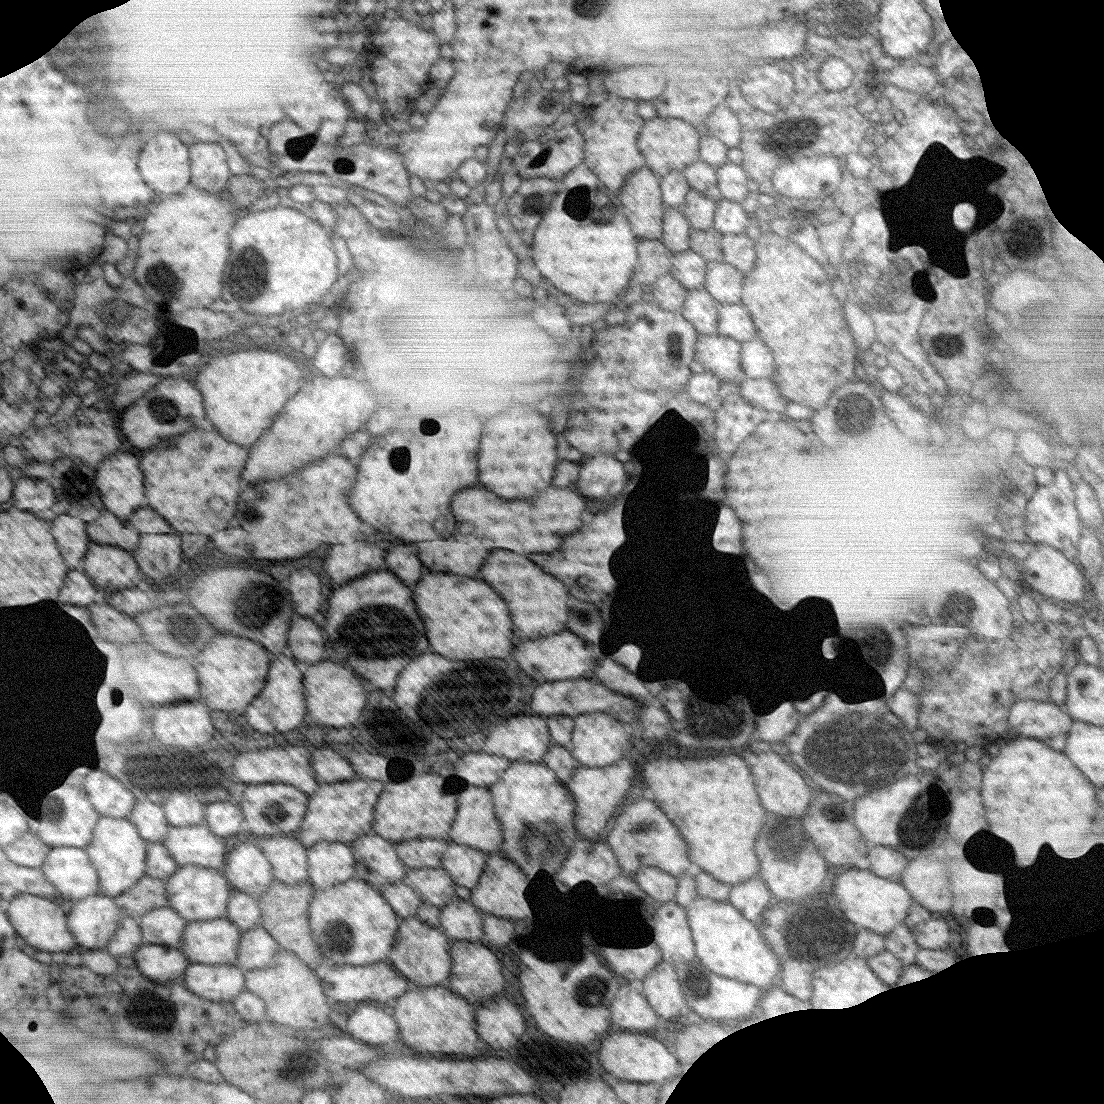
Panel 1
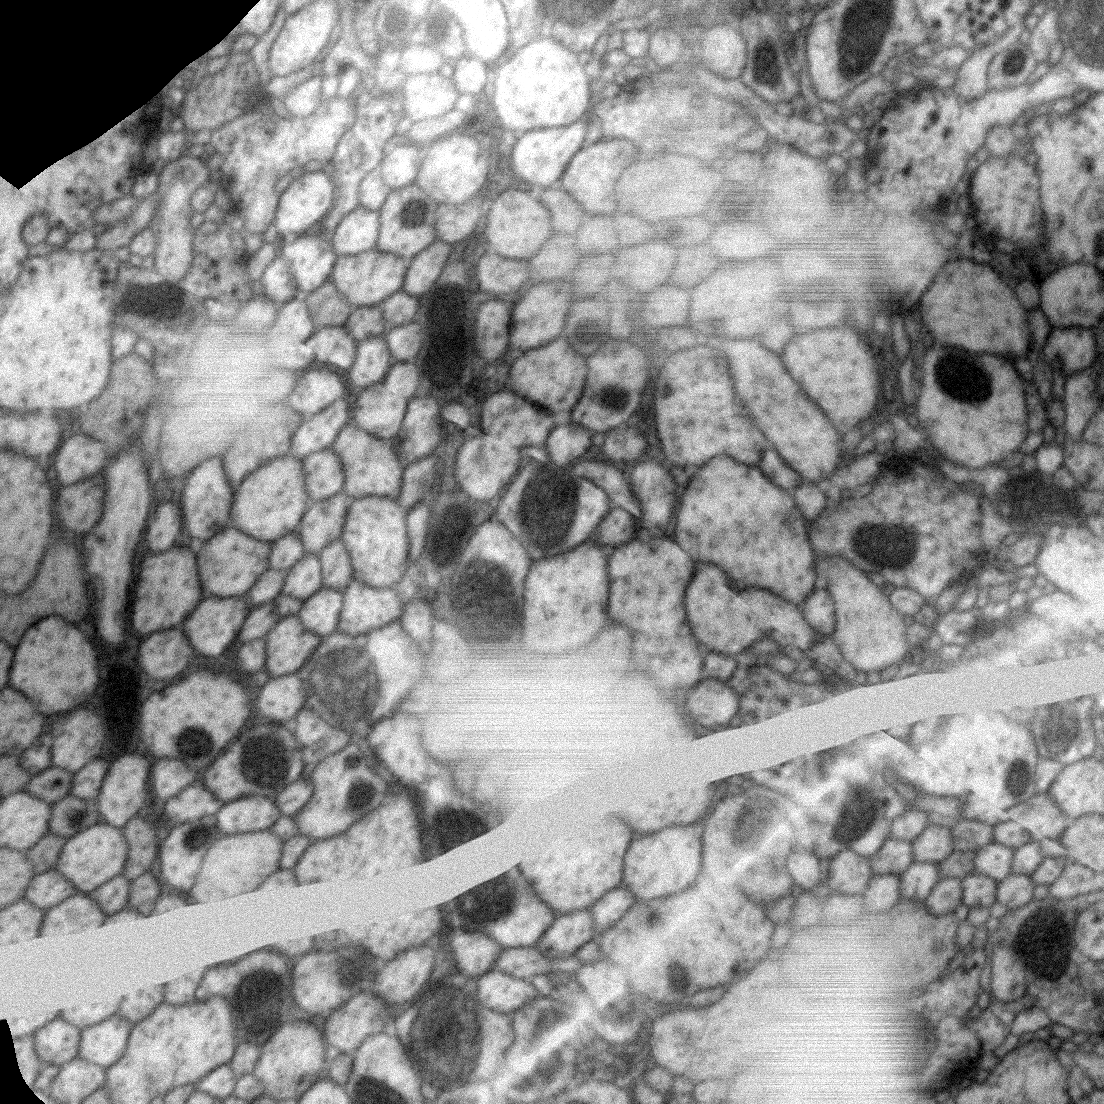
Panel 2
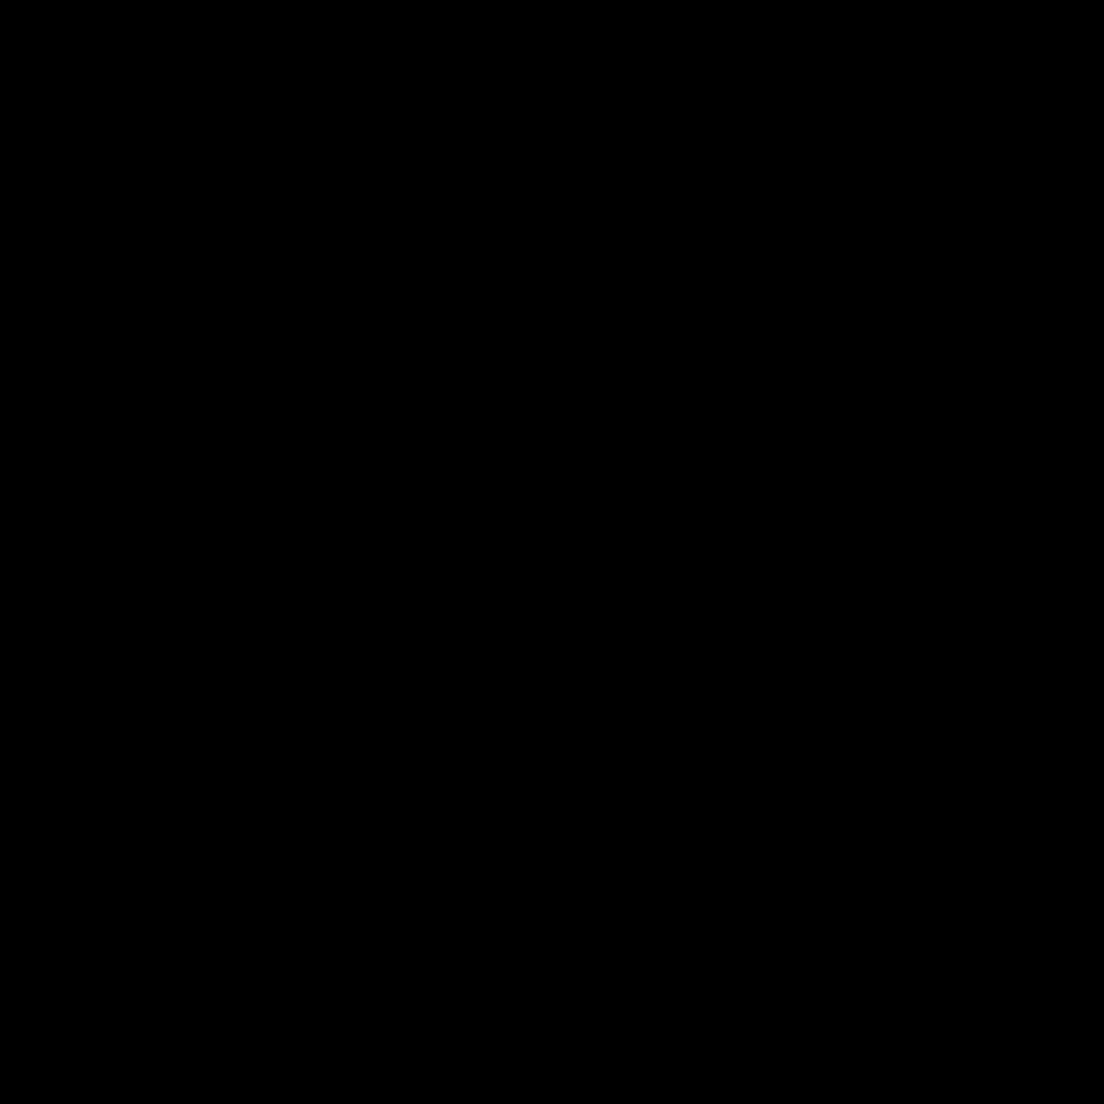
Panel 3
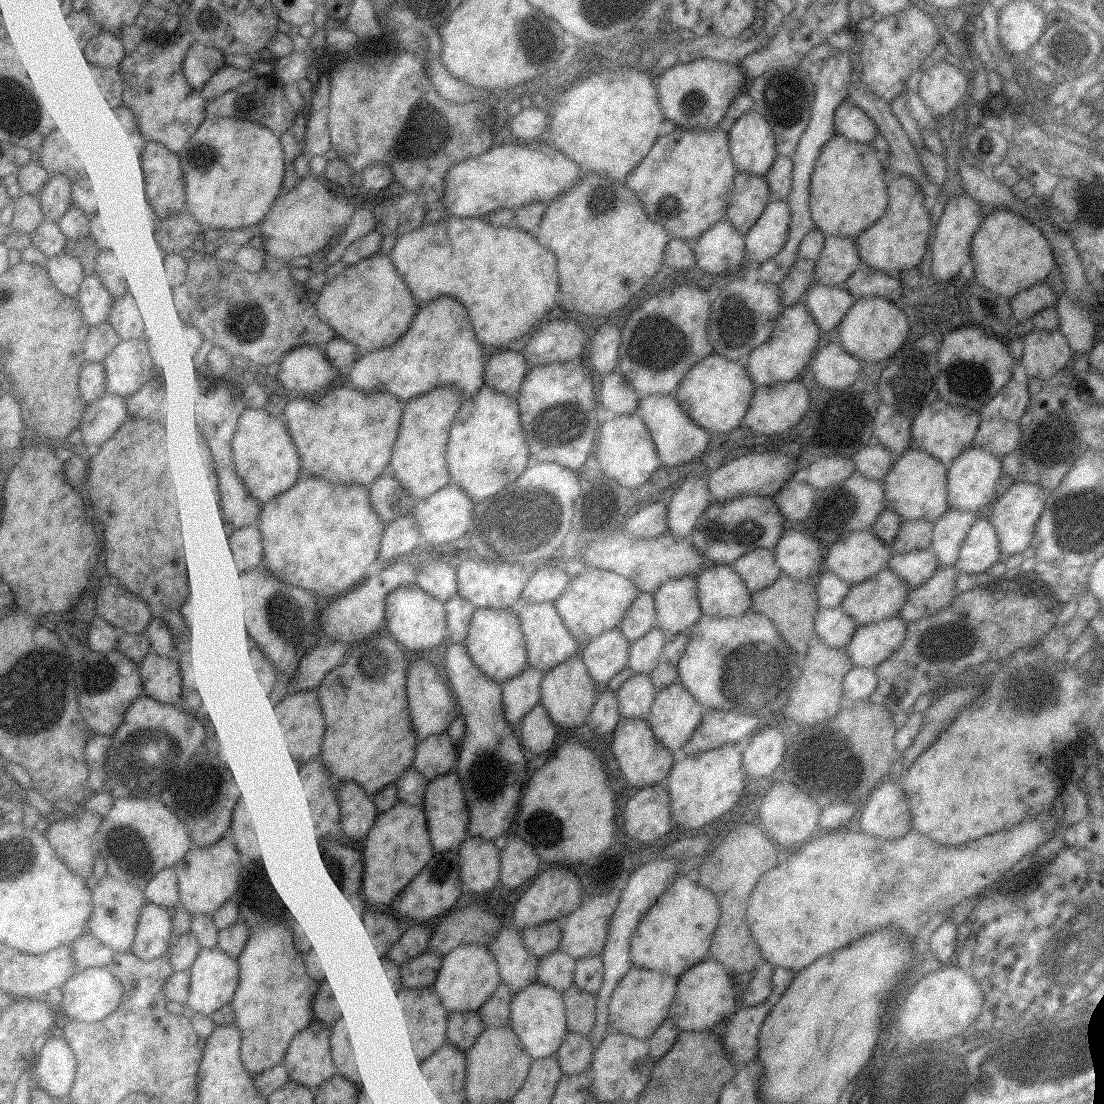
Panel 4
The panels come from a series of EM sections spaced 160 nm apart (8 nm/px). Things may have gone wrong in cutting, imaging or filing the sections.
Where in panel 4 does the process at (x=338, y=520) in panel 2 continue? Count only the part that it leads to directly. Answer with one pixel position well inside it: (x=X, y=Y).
(x=678, y=604)

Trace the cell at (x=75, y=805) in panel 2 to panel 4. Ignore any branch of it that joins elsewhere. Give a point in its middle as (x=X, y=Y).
(x=517, y=967)

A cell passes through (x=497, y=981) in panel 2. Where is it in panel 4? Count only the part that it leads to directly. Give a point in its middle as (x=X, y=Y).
(x=160, y=678)

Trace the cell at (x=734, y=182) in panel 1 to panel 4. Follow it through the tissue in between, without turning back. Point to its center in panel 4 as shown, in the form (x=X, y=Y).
(x=28, y=215)

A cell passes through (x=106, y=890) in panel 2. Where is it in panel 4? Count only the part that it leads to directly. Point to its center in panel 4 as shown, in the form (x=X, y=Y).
(x=419, y=972)

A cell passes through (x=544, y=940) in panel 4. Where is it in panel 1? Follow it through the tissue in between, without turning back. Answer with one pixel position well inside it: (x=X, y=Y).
(x=636, y=1095)

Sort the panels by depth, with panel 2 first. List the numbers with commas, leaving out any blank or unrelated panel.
2, 1, 4

